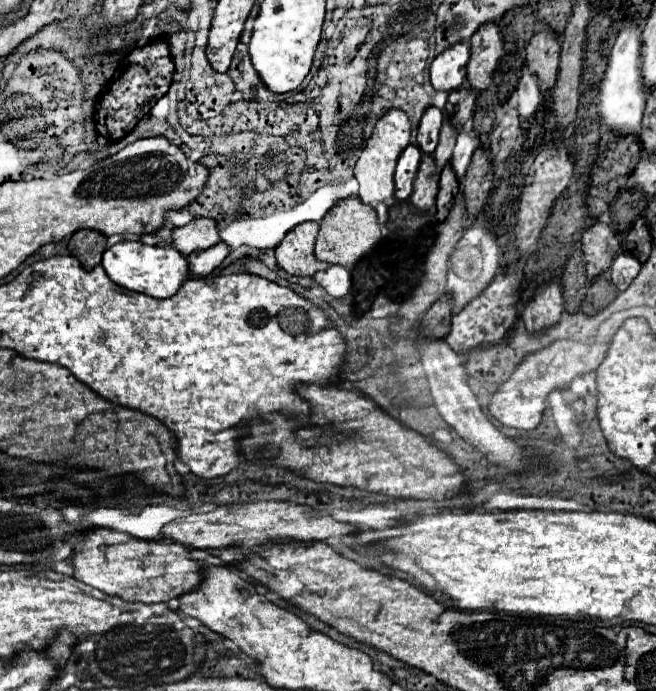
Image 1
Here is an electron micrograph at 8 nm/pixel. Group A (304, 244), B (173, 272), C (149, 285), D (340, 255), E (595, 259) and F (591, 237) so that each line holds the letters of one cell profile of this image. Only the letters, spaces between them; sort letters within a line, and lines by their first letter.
A
B C
D
E F

